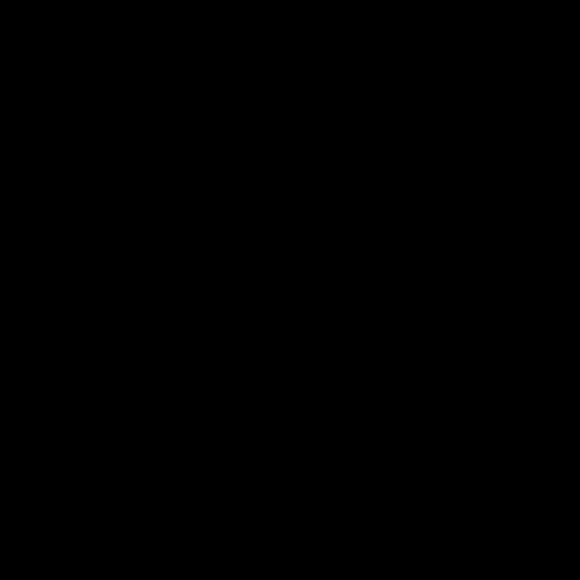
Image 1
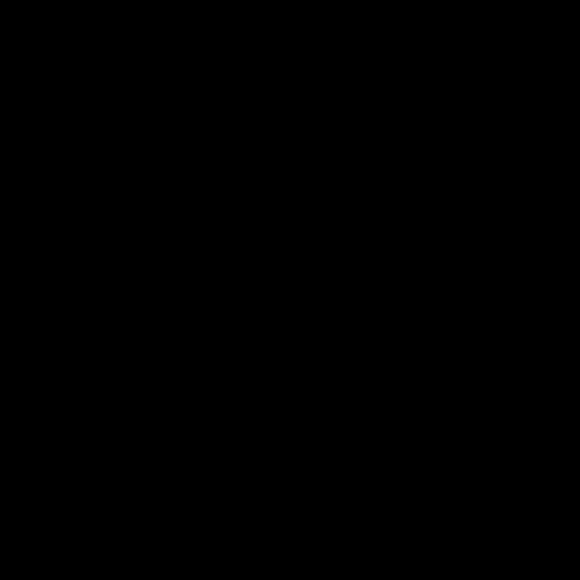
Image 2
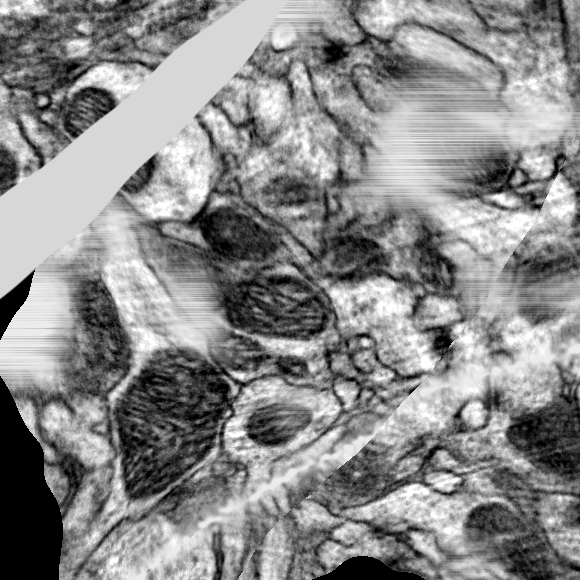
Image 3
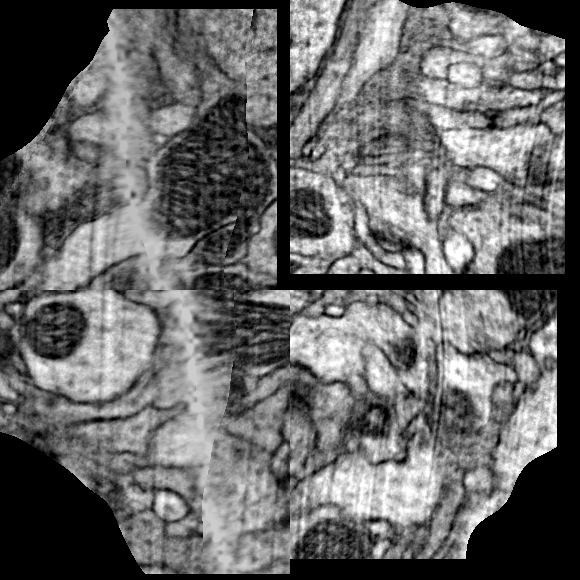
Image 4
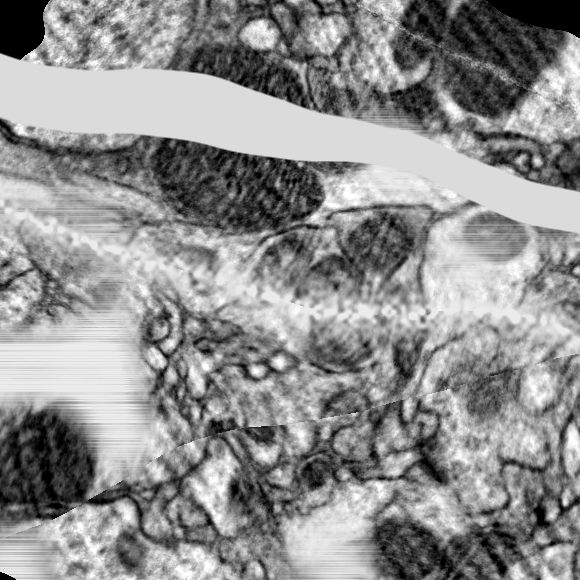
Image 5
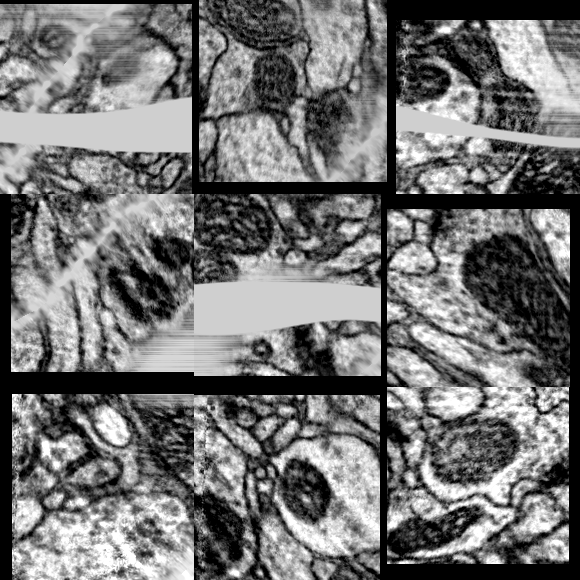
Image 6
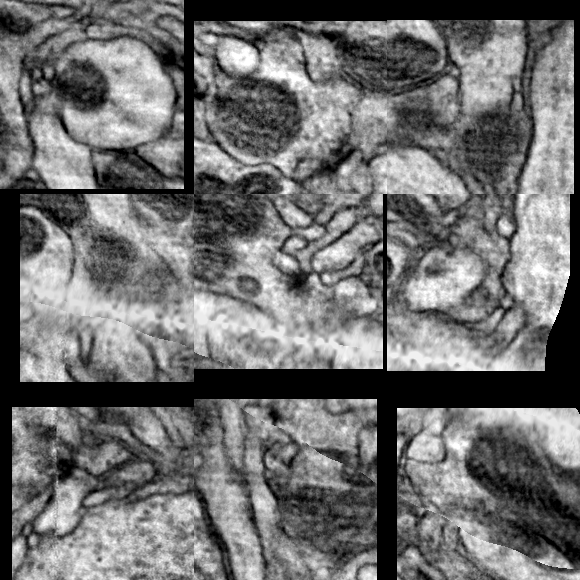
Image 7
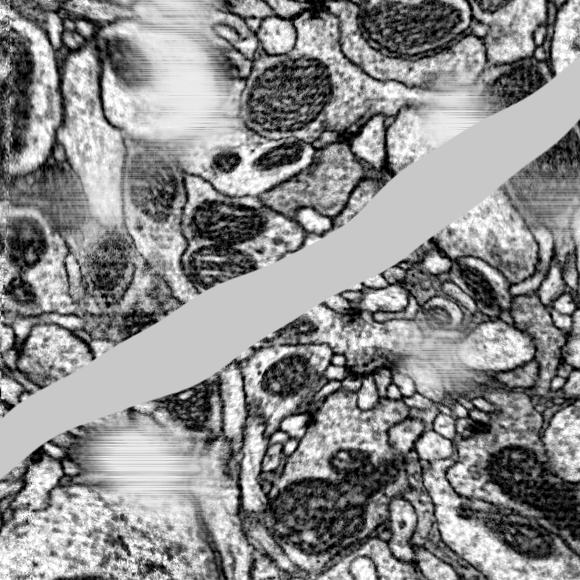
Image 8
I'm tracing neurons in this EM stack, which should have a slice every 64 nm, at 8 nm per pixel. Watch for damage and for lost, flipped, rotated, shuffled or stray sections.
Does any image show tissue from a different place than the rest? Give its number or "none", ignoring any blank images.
none

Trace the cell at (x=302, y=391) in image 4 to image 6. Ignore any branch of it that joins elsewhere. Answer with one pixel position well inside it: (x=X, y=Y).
(x=356, y=204)

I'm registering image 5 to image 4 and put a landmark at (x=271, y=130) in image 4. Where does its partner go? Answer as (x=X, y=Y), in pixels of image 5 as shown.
(x=126, y=152)

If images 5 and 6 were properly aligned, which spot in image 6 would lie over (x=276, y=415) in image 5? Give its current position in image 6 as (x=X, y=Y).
(x=346, y=242)

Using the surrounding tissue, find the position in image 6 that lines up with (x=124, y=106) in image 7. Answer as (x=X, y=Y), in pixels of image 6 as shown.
(x=345, y=513)

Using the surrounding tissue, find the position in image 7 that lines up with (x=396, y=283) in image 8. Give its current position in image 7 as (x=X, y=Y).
(x=340, y=235)

